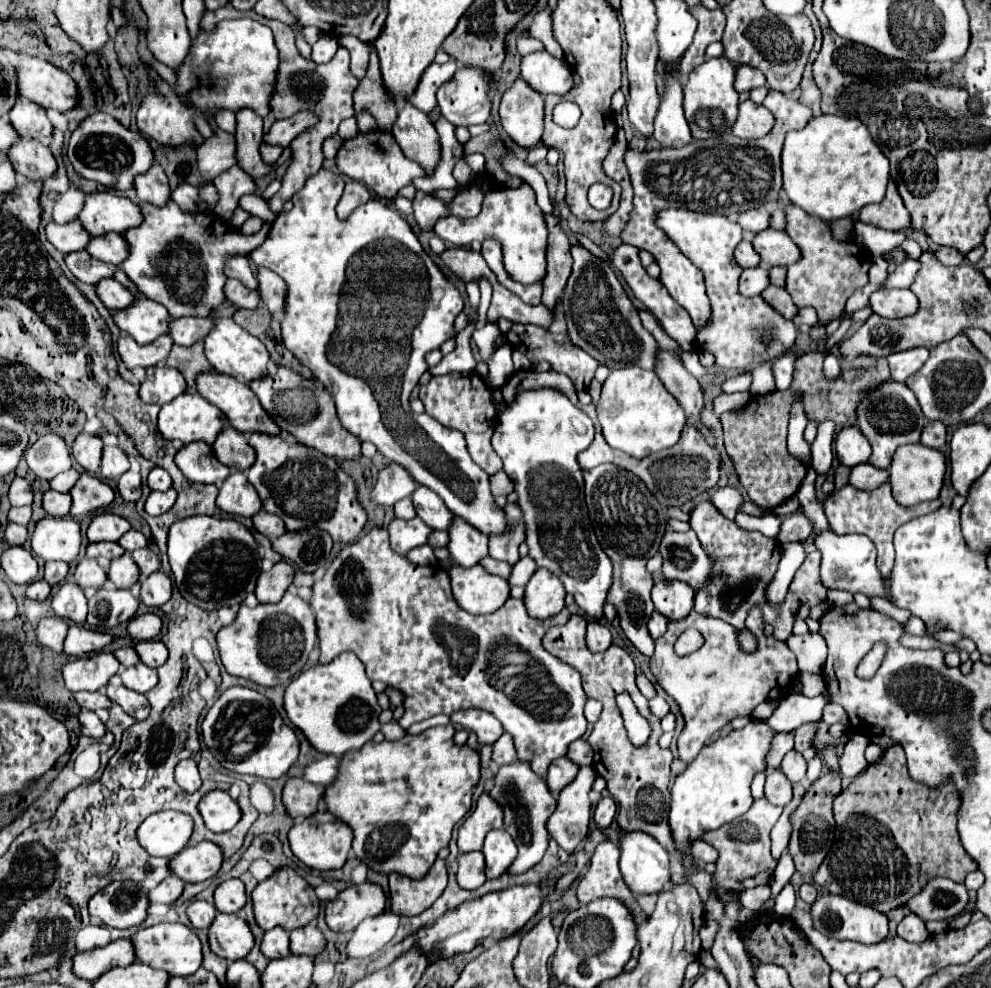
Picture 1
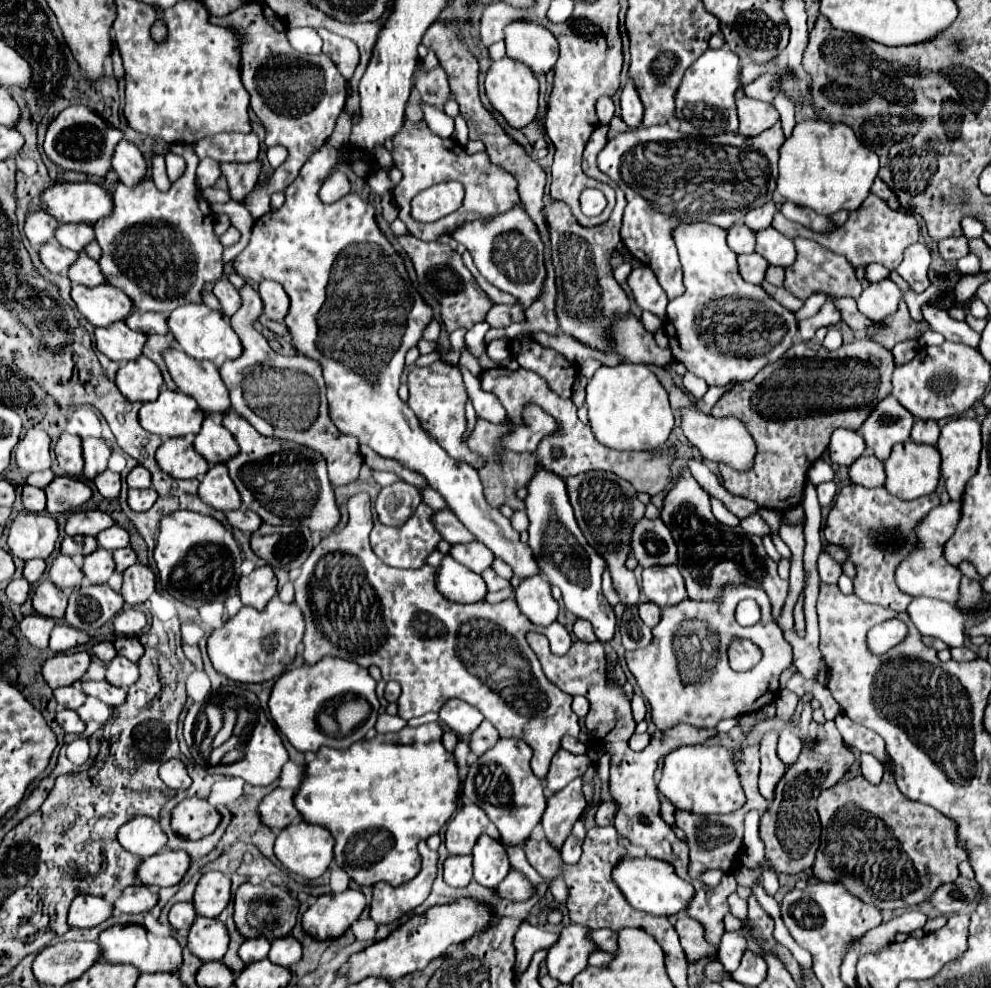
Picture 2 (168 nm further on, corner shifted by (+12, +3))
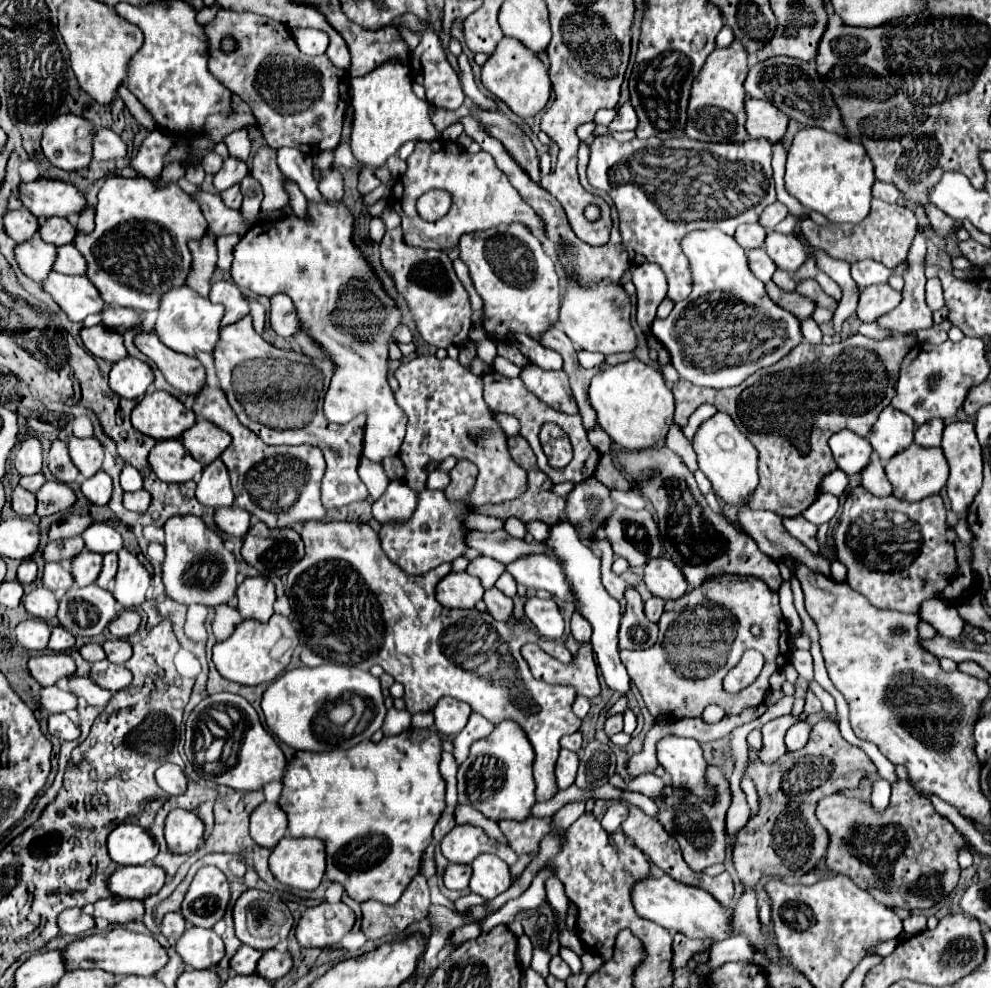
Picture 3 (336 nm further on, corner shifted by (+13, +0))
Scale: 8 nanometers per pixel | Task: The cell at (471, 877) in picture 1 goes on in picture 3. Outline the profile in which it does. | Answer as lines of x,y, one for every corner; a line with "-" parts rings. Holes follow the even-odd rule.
449,864
443,876
443,884
449,890
465,890
469,886
471,878
471,866
467,864

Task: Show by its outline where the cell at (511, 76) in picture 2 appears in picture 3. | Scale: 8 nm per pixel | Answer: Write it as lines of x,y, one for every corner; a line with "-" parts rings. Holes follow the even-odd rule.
503,38
499,42
493,56
481,68
481,82
493,96
503,100
521,118
531,118
541,112
549,100
551,90
547,68
539,60
539,56
531,50
525,50
525,46
521,46
521,42
513,38

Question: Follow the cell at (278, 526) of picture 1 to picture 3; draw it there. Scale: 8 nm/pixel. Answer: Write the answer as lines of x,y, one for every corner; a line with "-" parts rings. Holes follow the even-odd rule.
225,506
225,508
217,508
215,512
215,522
217,526
231,536
239,536
243,538
249,528
251,528
251,516
247,510
241,510
239,506

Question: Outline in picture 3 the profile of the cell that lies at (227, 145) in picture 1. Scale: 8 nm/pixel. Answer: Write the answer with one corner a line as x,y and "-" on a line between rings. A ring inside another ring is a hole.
113,176
107,178
101,192
99,202
95,206
95,230
89,236
77,234
75,246
87,260
87,278
101,290
101,298
113,308
133,308
133,310
157,310
161,298
171,288
185,286
193,256
189,250
191,240
201,240
207,232
207,220
189,194
185,194
177,184
167,188
156,188
146,177
123,178

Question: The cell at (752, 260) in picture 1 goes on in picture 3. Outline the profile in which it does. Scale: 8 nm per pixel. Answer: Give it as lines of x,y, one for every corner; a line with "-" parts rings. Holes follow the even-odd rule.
741,224
735,230
735,240
745,250
761,248
763,240
765,240
765,228
761,224

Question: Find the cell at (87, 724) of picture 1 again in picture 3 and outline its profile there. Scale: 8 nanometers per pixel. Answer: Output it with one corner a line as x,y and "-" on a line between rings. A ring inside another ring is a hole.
51,714
49,716
49,734
59,738
61,742
65,742
65,740
77,740
81,730
65,714

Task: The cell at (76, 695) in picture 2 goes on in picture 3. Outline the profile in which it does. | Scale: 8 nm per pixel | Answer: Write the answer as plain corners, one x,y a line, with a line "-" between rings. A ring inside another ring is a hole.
49,686
41,690
41,704
49,714
67,712
77,708
77,696
73,692
63,692
57,686

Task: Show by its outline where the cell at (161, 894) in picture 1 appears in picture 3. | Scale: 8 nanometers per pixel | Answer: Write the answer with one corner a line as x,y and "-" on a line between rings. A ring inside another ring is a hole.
105,898
95,902
95,918
105,918
109,922
125,924
133,920
141,920
145,914
143,900
127,900
127,898

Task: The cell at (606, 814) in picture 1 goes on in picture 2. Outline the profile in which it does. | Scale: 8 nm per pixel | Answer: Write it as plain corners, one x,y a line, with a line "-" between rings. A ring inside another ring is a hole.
606,801
600,803
600,807
596,811
596,825
600,825
600,827
608,825
612,821
614,813
616,813
616,803
606,803

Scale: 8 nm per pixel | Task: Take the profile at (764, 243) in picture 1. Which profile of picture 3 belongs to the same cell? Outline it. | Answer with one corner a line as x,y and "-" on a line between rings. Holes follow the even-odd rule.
777,230
767,232
763,248
775,266
789,274
795,272
807,258
807,248
793,234
781,234

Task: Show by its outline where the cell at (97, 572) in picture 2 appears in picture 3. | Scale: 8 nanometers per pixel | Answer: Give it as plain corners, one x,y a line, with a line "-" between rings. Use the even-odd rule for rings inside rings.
83,550
81,554
77,554
73,558
73,578
79,586
89,586
97,580
99,572
101,572
101,562
103,562
103,556
97,554
97,552
91,552
91,550

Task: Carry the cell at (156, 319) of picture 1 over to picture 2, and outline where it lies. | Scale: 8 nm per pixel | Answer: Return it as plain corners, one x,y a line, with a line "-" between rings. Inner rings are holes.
72,283
72,299
78,311
94,325
108,327
114,321
124,321
132,313
132,301
126,295
106,283
98,287
82,287

